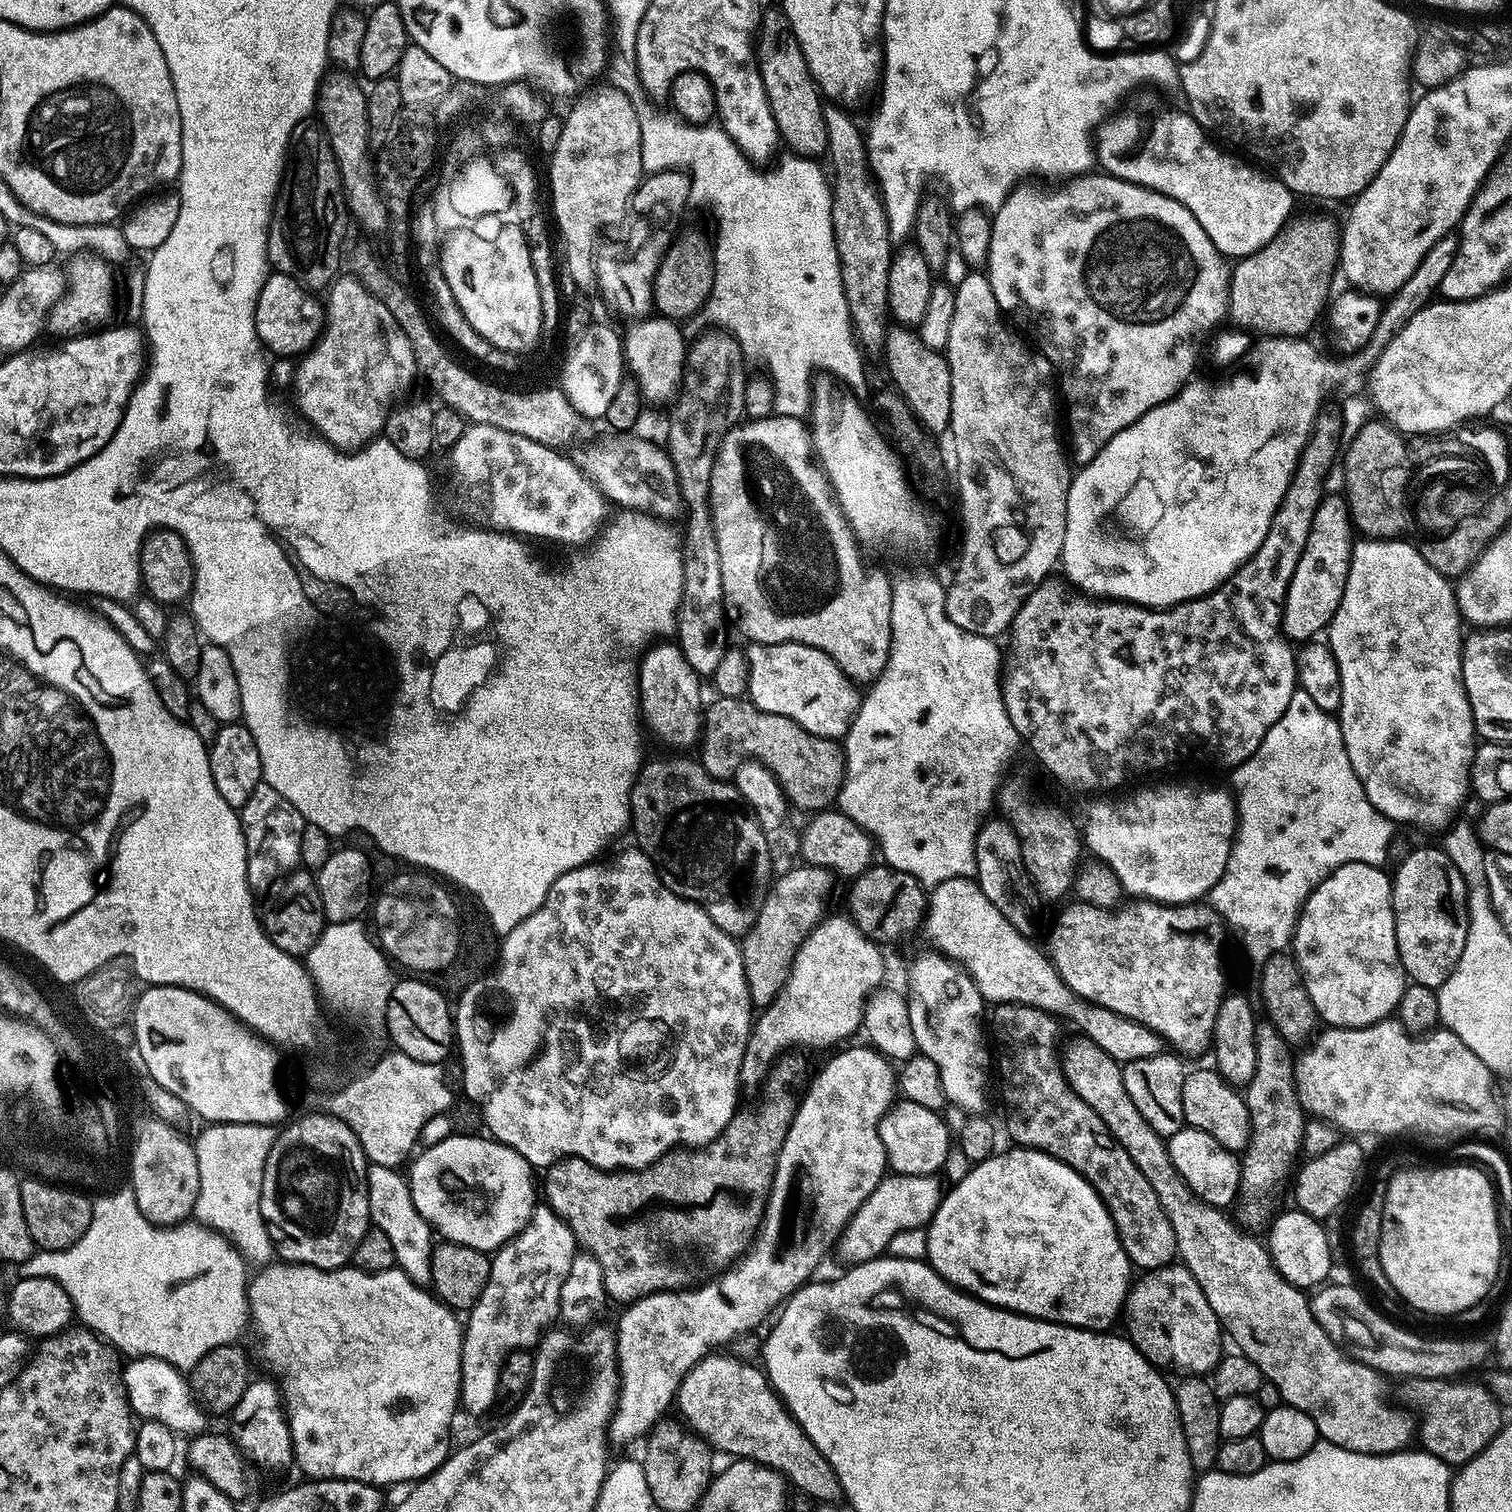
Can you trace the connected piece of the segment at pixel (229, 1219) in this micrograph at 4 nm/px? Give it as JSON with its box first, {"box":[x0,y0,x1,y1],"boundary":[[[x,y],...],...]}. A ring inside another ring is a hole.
{"box":[193,1123,278,1265],"boundary":[[[226,1123],[207,1125],[194,1145],[200,1171],[200,1192],[193,1217],[199,1224],[227,1238],[247,1263],[269,1265],[275,1249],[262,1218],[261,1190],[266,1158],[278,1130],[270,1124]]]}

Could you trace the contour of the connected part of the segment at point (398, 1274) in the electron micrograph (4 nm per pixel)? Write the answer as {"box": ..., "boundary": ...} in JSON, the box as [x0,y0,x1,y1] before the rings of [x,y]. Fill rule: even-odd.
{"box":[248,1262,464,1484],"boundary":[[[274,1262],[268,1274],[253,1277],[248,1289],[248,1302],[254,1317],[254,1328],[264,1335],[264,1352],[268,1360],[284,1375],[282,1386],[286,1399],[288,1429],[292,1435],[292,1454],[295,1467],[300,1467],[305,1477],[313,1480],[357,1480],[363,1484],[404,1484],[419,1482],[442,1466],[450,1455],[448,1435],[452,1432],[452,1419],[460,1404],[460,1371],[462,1370],[462,1342],[464,1329],[455,1311],[443,1300],[434,1298],[427,1287],[415,1284],[398,1267],[385,1272],[364,1272],[355,1266],[343,1268],[314,1268],[305,1264]]]}

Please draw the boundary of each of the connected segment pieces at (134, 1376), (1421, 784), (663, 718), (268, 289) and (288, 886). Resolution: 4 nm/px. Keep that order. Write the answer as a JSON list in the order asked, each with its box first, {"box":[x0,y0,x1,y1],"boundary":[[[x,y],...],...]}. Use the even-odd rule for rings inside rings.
[{"box":[122,1356,209,1438],"boundary":[[[153,1356],[132,1358],[127,1363],[122,1368],[122,1383],[128,1397],[128,1407],[141,1421],[157,1420],[185,1438],[195,1438],[209,1427],[208,1420],[204,1417],[205,1409],[199,1403],[192,1404],[194,1392],[189,1381],[180,1377],[183,1376],[181,1369]]]},{"box":[1326,538,1478,828],"boundary":[[[1360,538],[1352,545],[1352,557],[1348,566],[1346,590],[1342,594],[1342,602],[1326,629],[1326,643],[1338,662],[1340,685],[1342,686],[1342,702],[1338,719],[1342,730],[1342,742],[1346,746],[1346,754],[1350,758],[1350,766],[1354,766],[1354,774],[1358,774],[1358,782],[1362,782],[1362,790],[1366,790],[1366,798],[1388,820],[1400,824],[1421,824],[1424,828],[1436,828],[1439,824],[1447,825],[1452,815],[1460,808],[1460,803],[1470,792],[1468,770],[1472,757],[1478,747],[1476,727],[1464,689],[1462,678],[1462,617],[1456,605],[1456,593],[1449,577],[1438,574],[1430,562],[1420,553],[1414,543],[1403,544],[1403,539],[1369,540]]]},{"box":[638,642,702,745],"boundary":[[[676,642],[653,643],[643,653],[644,661],[640,664],[640,680],[638,676],[638,708],[642,713],[645,725],[652,727],[653,732],[668,744],[695,745],[701,739],[702,705],[700,706],[701,677],[691,668],[689,662],[683,657],[683,652]]]},{"box":[256,271,322,358],"boundary":[[[273,271],[264,279],[256,303],[256,333],[260,343],[273,357],[296,358],[316,343],[322,331],[322,304],[316,299],[307,288],[281,272]]]},{"box":[262,870,326,958],"boundary":[[[308,870],[288,872],[270,885],[263,900],[262,923],[270,942],[274,942],[278,950],[297,958],[311,952],[326,927],[324,907],[318,894],[315,875]]]}]

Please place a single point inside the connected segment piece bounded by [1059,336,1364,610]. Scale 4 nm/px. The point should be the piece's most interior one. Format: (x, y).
(1169, 509)

